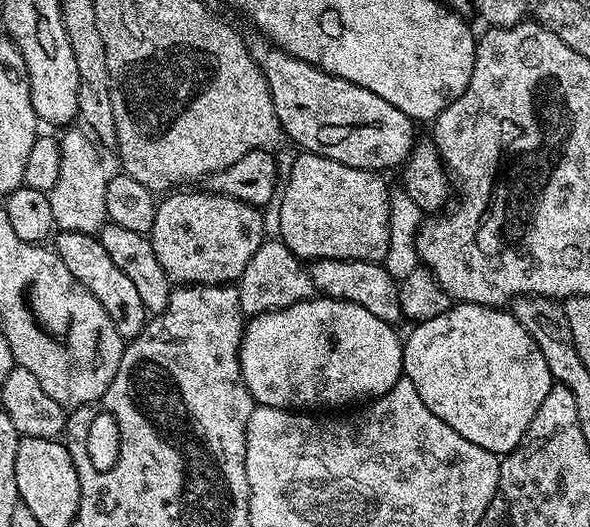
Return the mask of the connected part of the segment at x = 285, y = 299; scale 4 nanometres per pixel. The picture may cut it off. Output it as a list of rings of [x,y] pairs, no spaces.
[[[264,240],[253,252],[253,260],[245,264],[245,272],[240,276],[238,283],[239,299],[244,315],[254,316],[273,312],[281,308],[289,308],[306,298],[316,297],[317,291],[311,271],[281,240]]]

